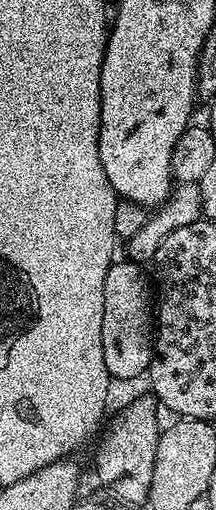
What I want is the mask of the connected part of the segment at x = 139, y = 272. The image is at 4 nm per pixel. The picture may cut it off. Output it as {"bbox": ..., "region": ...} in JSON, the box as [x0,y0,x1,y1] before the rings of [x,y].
{"bbox":[101,261,155,381],"region":[[[130,261],[112,262],[109,273],[105,273],[105,313],[101,317],[101,349],[105,353],[105,369],[111,374],[112,380],[119,381],[119,379],[135,379],[138,375],[146,376],[151,366],[151,359],[155,355],[155,345],[153,342],[153,287],[149,282],[149,275],[147,275],[142,266],[138,263]]]}

